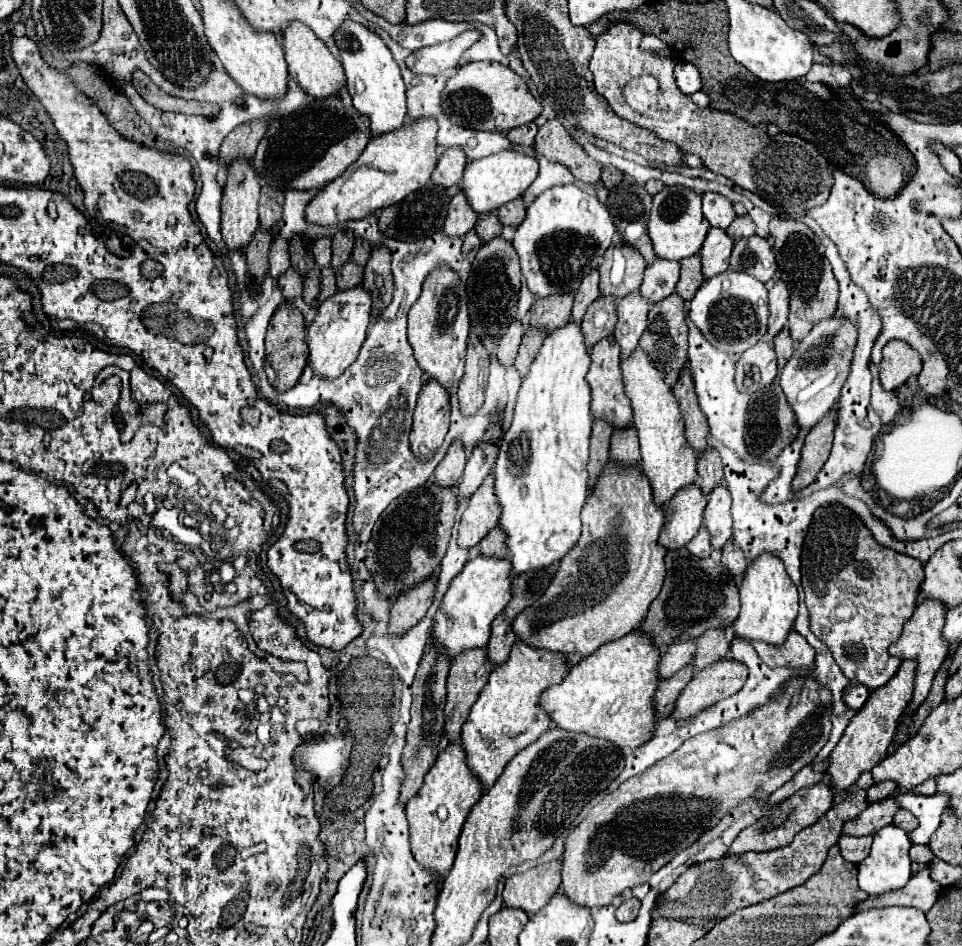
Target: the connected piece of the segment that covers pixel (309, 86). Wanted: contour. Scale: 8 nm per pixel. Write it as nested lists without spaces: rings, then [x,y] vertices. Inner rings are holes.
[[[301,21],[289,23],[289,27],[283,31],[283,51],[285,51],[289,77],[305,93],[313,95],[315,99],[331,97],[331,95],[339,93],[339,89],[345,85],[345,73],[341,69],[341,61],[305,23],[301,23]]]

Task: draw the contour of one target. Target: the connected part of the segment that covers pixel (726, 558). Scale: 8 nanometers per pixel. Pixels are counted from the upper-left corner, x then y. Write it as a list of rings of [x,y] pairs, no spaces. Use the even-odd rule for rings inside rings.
[[[731,539],[727,541],[727,545],[723,545],[721,549],[721,563],[737,577],[741,577],[747,569],[747,561],[745,561],[745,555],[741,553],[741,547]]]

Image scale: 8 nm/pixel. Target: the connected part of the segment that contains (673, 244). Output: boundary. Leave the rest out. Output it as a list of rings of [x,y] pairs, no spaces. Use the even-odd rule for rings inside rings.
[[[671,185],[653,197],[649,237],[653,241],[653,249],[657,257],[665,257],[669,261],[681,261],[689,255],[695,255],[701,249],[709,227],[711,225],[701,211],[701,195],[697,195],[693,189]]]

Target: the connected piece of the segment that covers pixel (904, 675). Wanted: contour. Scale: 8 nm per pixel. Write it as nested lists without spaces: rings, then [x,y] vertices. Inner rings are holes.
[[[909,659],[903,661],[895,677],[891,677],[883,687],[875,689],[863,709],[857,711],[857,715],[851,719],[847,725],[843,737],[835,745],[831,757],[829,757],[829,769],[827,775],[831,779],[831,785],[835,793],[843,793],[849,789],[863,771],[871,771],[879,761],[887,757],[887,747],[891,745],[891,737],[895,735],[895,729],[899,725],[901,715],[905,713],[907,705],[913,699],[913,687],[915,687],[915,671],[917,671],[917,661]]]

